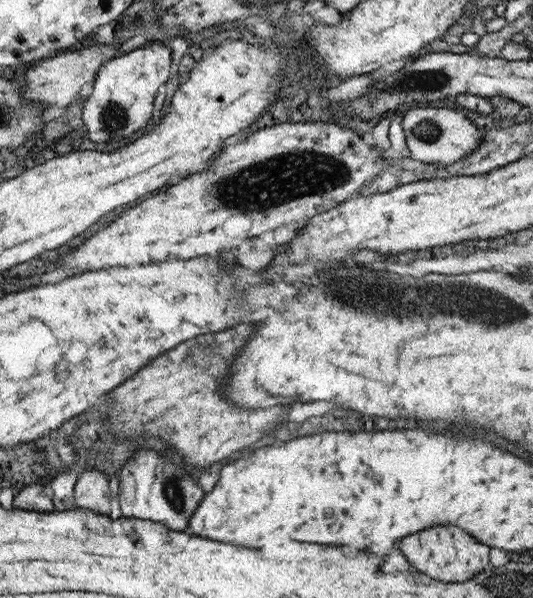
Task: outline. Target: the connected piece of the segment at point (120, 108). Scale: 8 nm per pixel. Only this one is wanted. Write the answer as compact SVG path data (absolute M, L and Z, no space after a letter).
M150 42L149 46L122 52L98 68L91 94L81 109L82 122L91 142L103 145L111 140L118 141L147 124L152 115L157 88L169 82L169 77L175 72L170 56L170 50L165 44Z

